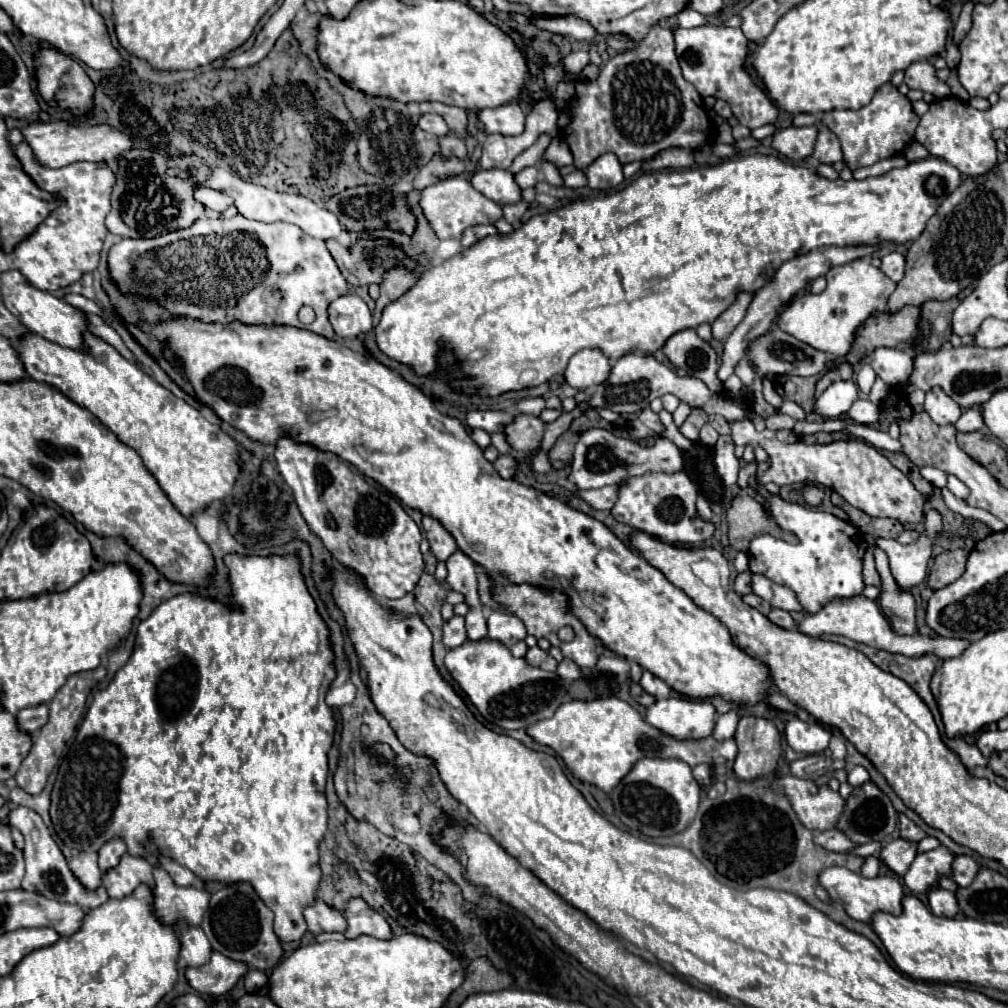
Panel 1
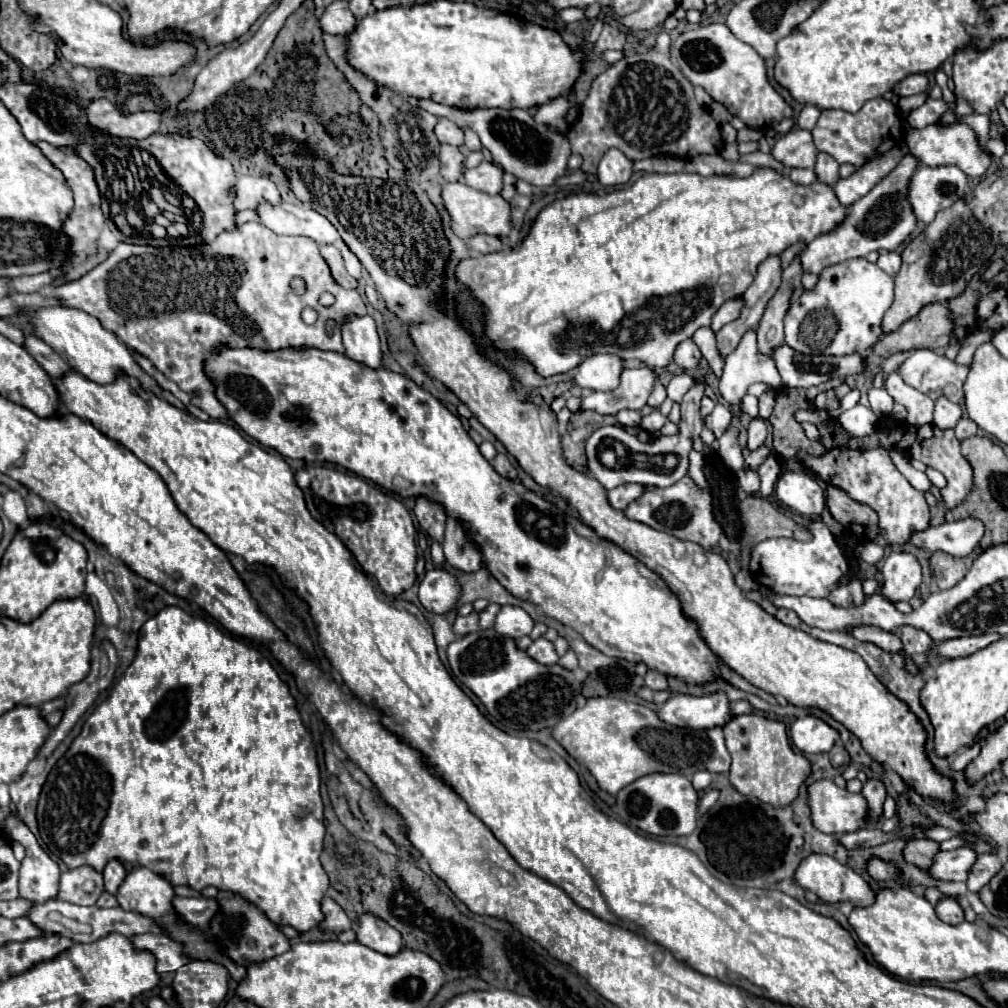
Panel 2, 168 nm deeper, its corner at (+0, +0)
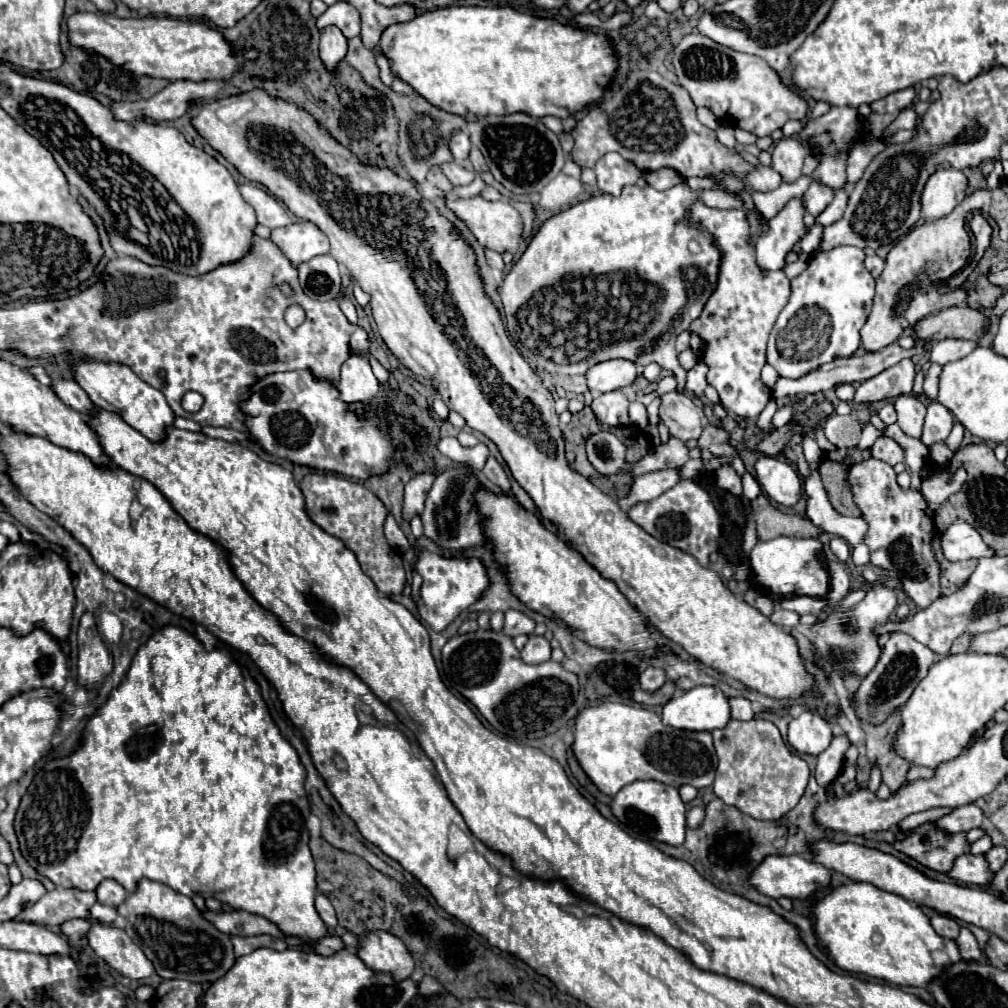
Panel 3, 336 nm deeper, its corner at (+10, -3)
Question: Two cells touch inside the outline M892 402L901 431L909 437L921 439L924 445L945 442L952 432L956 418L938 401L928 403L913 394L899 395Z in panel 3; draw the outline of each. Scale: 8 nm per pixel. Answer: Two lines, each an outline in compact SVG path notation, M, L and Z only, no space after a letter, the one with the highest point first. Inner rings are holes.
M899 395L892 401L897 413L897 424L909 437L921 439L928 402L923 397Z
M938 401L927 404L927 413L921 432L921 441L924 445L931 446L936 443L945 442L952 432L956 418L951 411Z

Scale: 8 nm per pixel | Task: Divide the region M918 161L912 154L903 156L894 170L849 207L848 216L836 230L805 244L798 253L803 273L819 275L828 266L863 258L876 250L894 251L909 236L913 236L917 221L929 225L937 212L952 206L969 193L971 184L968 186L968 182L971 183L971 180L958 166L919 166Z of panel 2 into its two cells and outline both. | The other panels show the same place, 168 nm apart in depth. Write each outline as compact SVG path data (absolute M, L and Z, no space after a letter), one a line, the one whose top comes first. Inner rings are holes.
M912 154L902 157L898 166L891 170L885 178L849 207L848 216L842 224L828 234L822 234L798 253L803 273L819 275L823 269L833 264L841 264L852 258L866 257L873 251L894 251L907 238L912 237L917 219L912 213L908 196L908 183L915 172L919 160Z
M917 165L908 183L907 200L917 221L929 225L937 212L952 206L969 193L969 177L954 165Z

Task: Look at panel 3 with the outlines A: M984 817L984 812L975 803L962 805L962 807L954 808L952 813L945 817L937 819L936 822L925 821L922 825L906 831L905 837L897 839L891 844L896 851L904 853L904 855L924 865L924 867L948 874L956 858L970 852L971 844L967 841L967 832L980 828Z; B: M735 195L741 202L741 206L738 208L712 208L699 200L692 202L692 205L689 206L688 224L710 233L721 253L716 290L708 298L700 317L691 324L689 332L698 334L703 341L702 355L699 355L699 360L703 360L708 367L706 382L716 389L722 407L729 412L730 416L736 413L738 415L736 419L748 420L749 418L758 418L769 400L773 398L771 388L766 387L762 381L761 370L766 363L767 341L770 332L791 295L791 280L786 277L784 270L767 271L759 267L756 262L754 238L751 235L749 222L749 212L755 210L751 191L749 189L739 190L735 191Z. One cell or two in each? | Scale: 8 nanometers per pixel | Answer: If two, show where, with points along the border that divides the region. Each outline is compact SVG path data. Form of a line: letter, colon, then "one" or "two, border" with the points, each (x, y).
A: two, border (935, 822), (939, 828), (948, 833), (966, 832)
B: one

